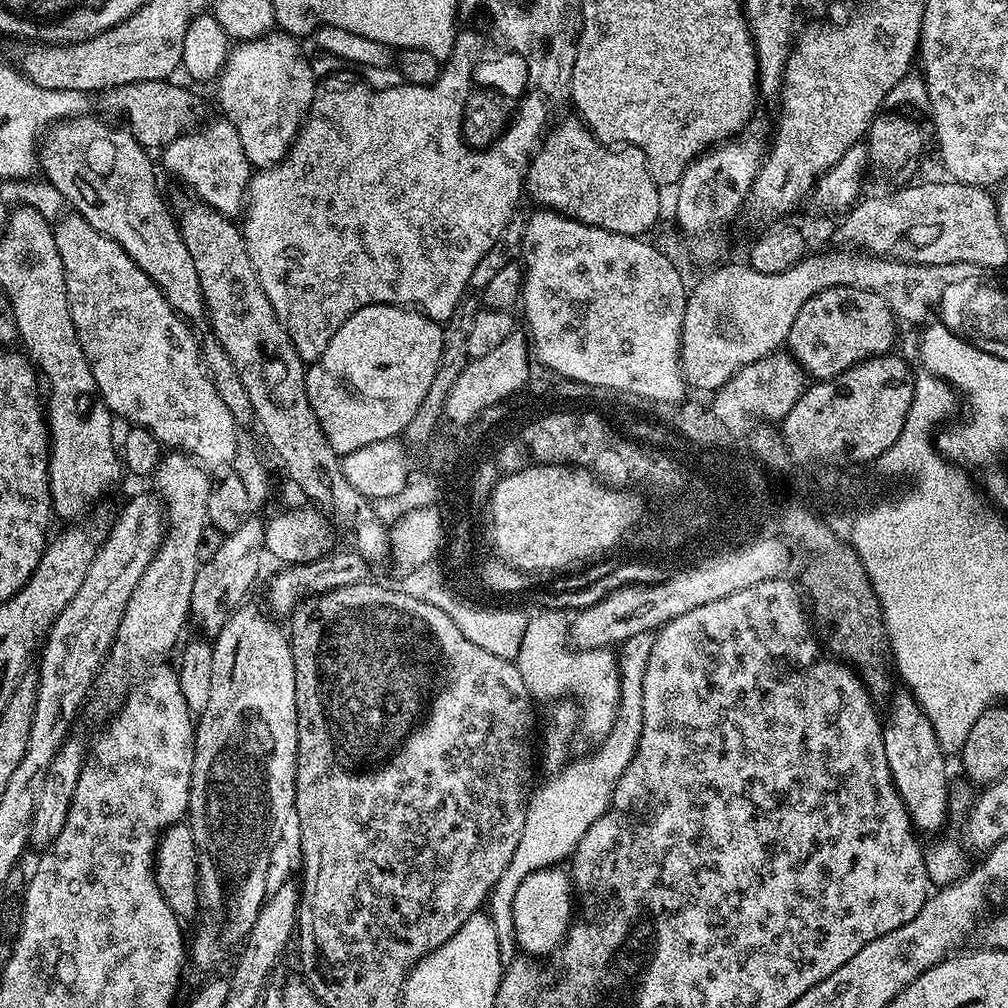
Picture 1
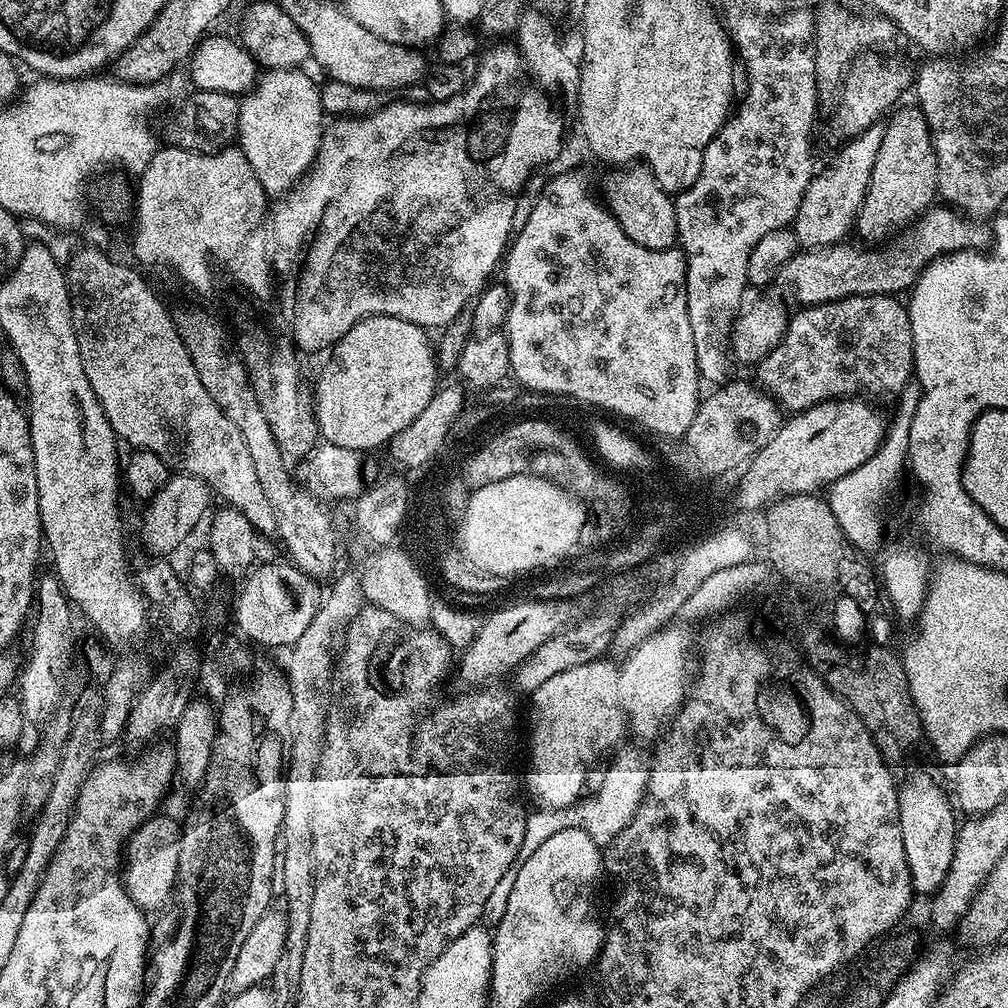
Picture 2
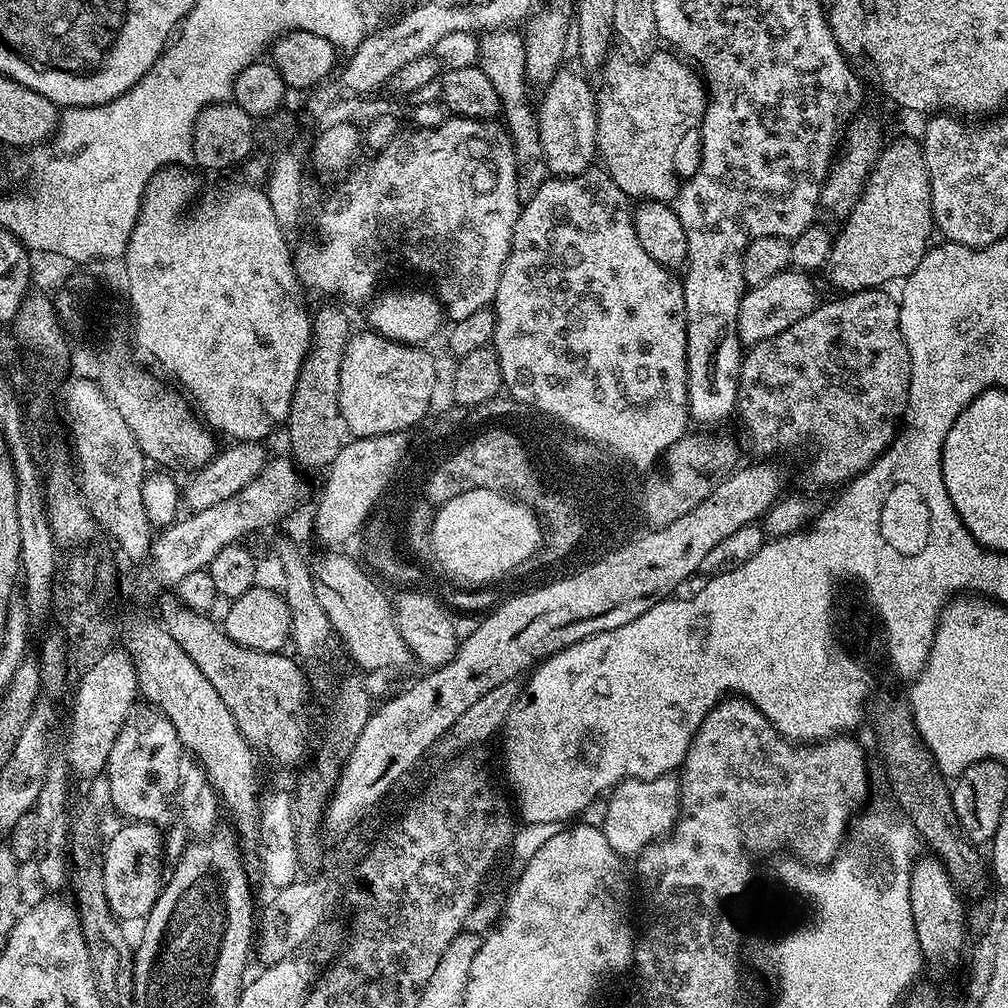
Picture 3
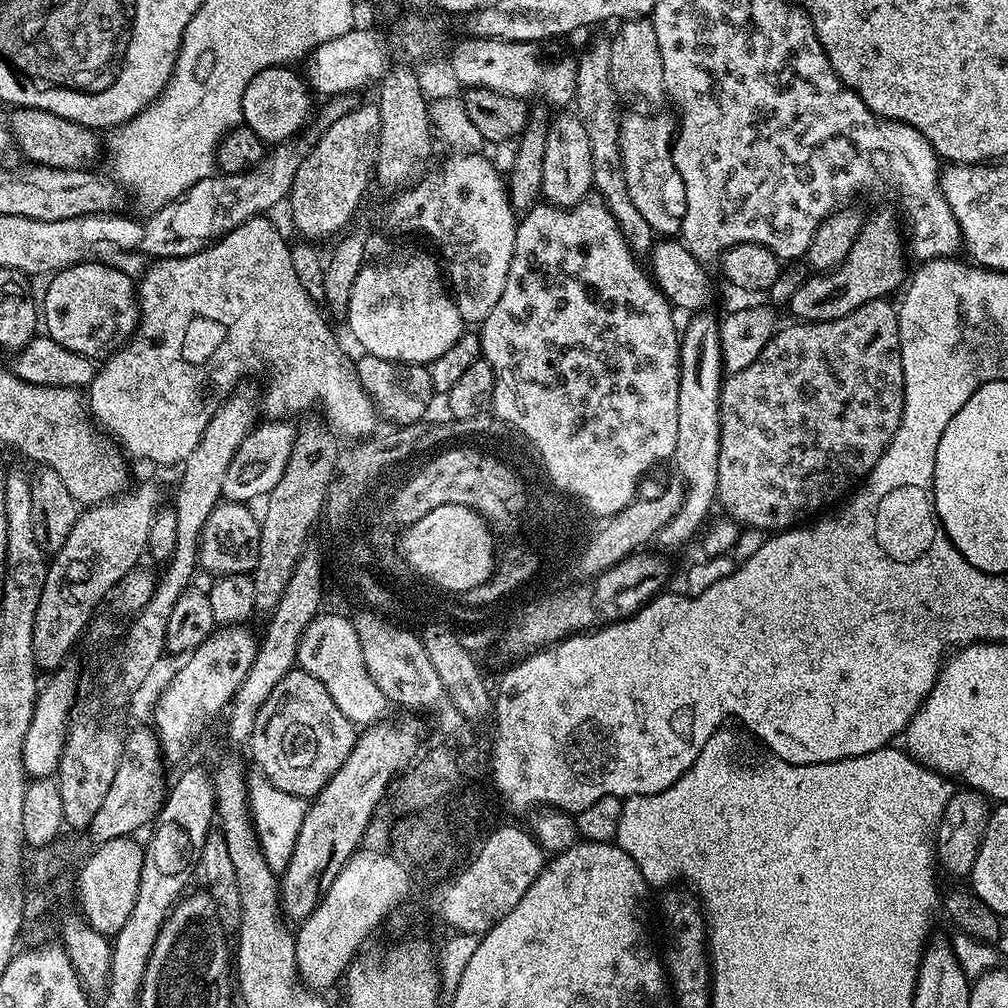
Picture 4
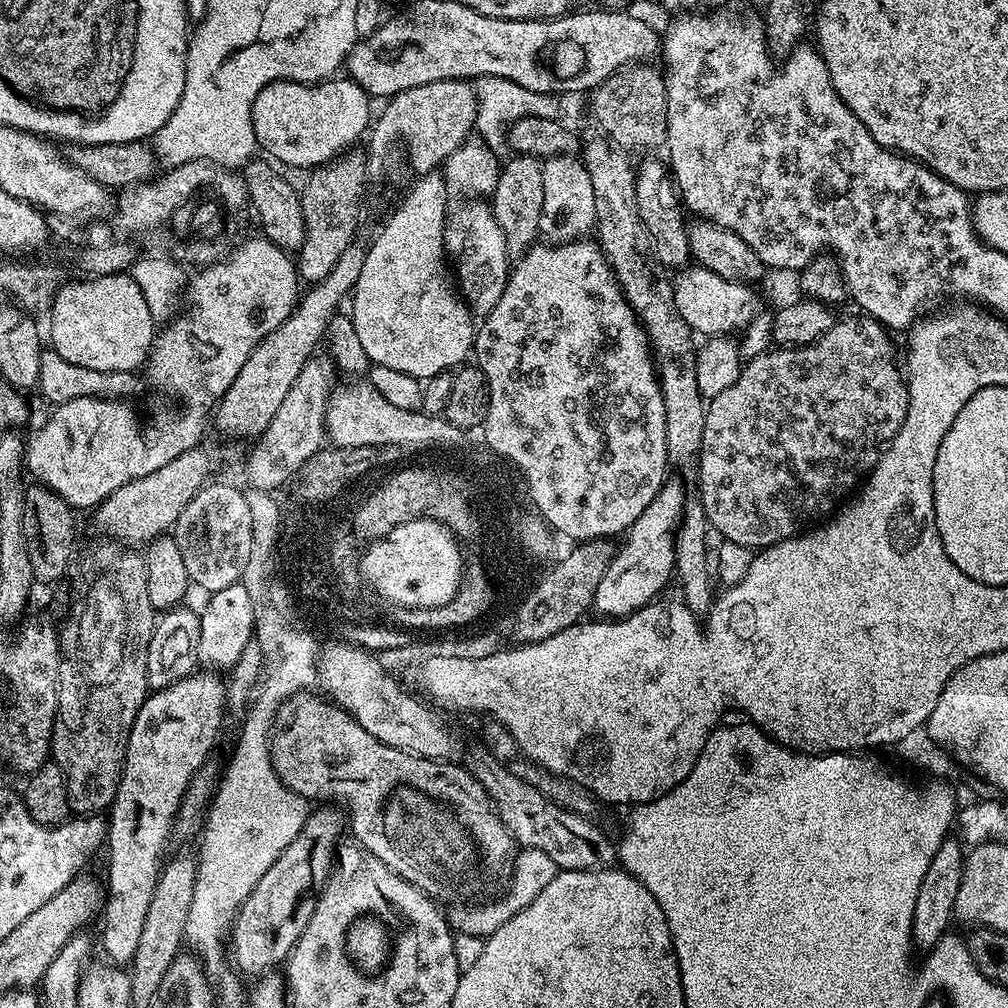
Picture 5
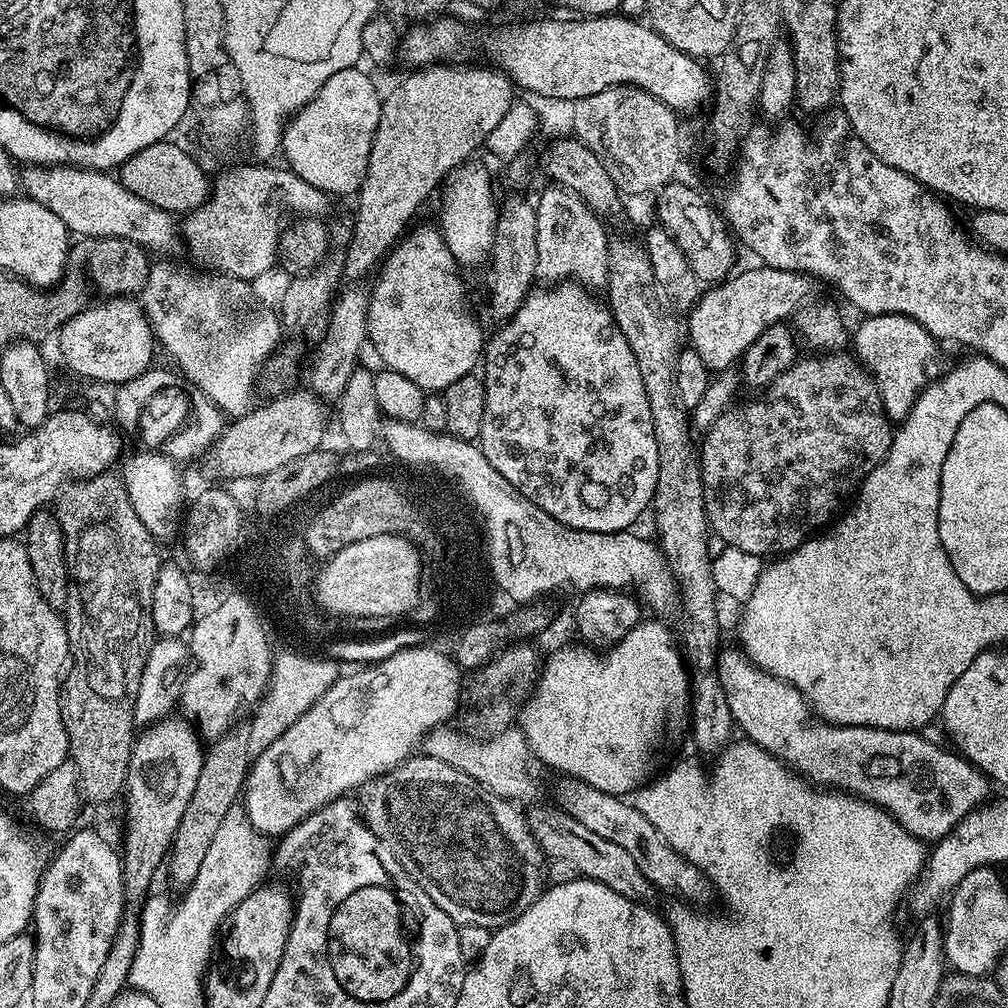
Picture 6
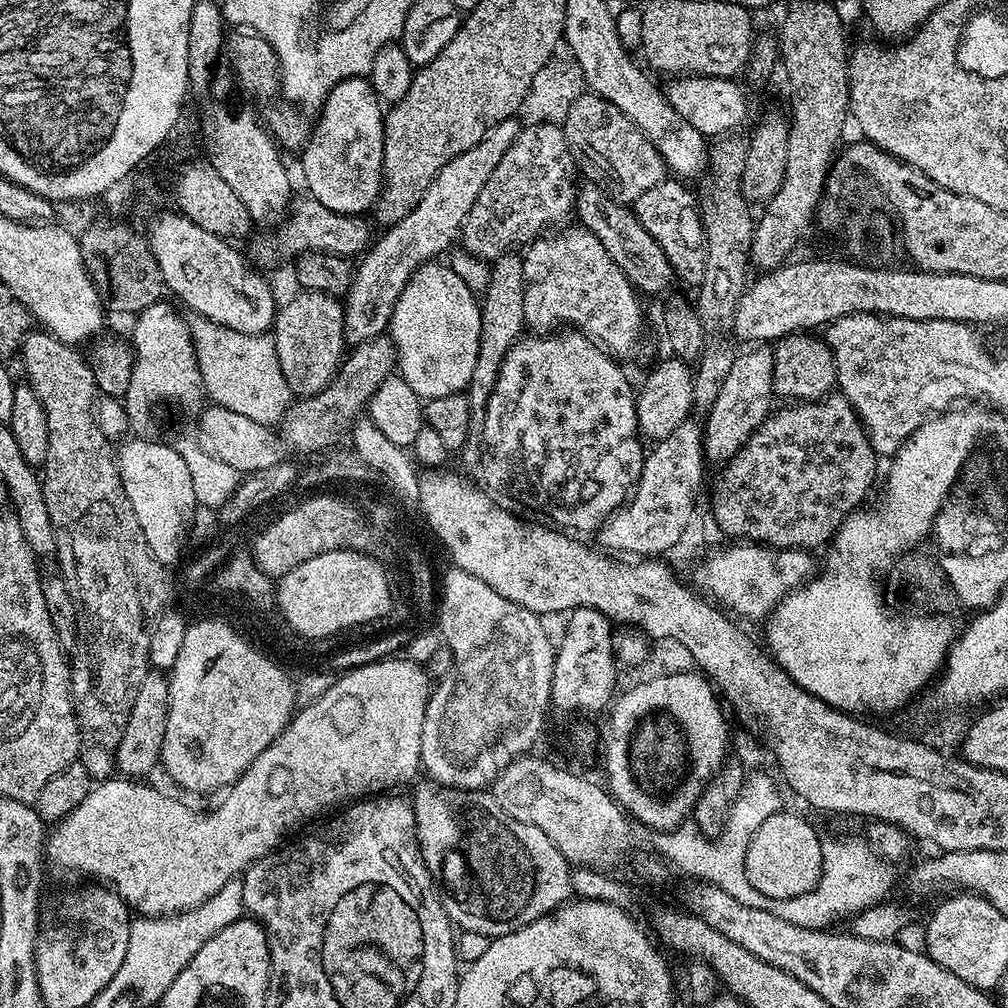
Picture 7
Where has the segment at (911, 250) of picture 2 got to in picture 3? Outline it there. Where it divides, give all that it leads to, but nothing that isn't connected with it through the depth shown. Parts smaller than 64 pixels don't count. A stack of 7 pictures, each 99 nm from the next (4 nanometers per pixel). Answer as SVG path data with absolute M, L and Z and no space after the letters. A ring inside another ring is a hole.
M789 270L774 274L770 282L762 282L756 288L748 288L736 319L741 345L751 346L774 338L774 334L782 334L782 330L794 326L798 318L806 318L806 314L815 310L817 304L821 303L822 296L816 293L816 284L811 279L813 277L805 271Z

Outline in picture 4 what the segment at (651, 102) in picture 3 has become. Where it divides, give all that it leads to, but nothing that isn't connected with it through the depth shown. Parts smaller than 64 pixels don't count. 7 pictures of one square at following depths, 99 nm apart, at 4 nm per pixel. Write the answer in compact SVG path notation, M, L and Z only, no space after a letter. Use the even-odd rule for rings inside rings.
M660 112L657 116L624 116L620 122L620 153L622 154L622 170L626 178L626 190L630 190L630 202L638 206L638 214L646 218L646 222L651 226L653 233L664 238L672 238L677 235L684 221L686 214L686 190L684 183L676 172L676 167L672 161L672 150L674 139L672 135L677 135L678 124L666 113Z

